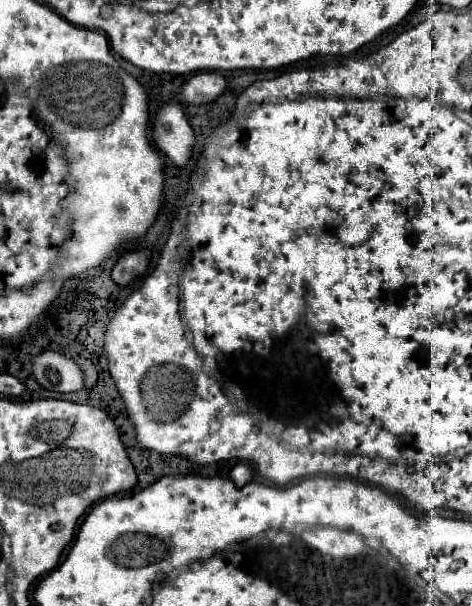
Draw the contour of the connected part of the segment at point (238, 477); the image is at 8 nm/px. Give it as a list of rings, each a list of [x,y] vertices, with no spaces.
[[[237,464],[237,466],[231,470],[229,476],[231,476],[231,480],[233,480],[237,486],[245,486],[245,484],[251,480],[253,470],[251,470],[249,464]]]

